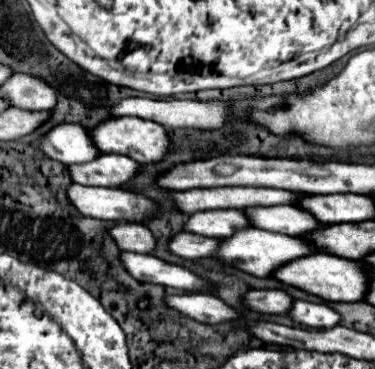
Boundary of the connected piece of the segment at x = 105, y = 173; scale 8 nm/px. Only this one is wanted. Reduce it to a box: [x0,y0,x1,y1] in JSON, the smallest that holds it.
[67,154,139,188]

